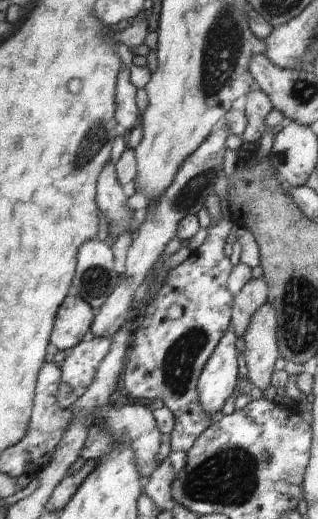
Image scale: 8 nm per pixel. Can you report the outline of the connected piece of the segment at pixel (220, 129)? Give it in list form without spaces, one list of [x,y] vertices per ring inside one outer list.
[[[224,123],[215,125],[206,140],[189,156],[189,159],[178,169],[177,176],[166,192],[154,203],[146,207],[146,220],[137,232],[131,236],[132,244],[127,250],[125,268],[126,272],[109,301],[99,309],[92,325],[92,335],[100,338],[113,338],[113,336],[127,323],[135,309],[135,298],[140,291],[149,272],[159,261],[162,251],[175,237],[178,223],[191,214],[196,215],[204,208],[204,201],[208,195],[215,193],[215,183],[218,173],[223,171],[223,155],[226,149],[226,138],[231,129]]]

